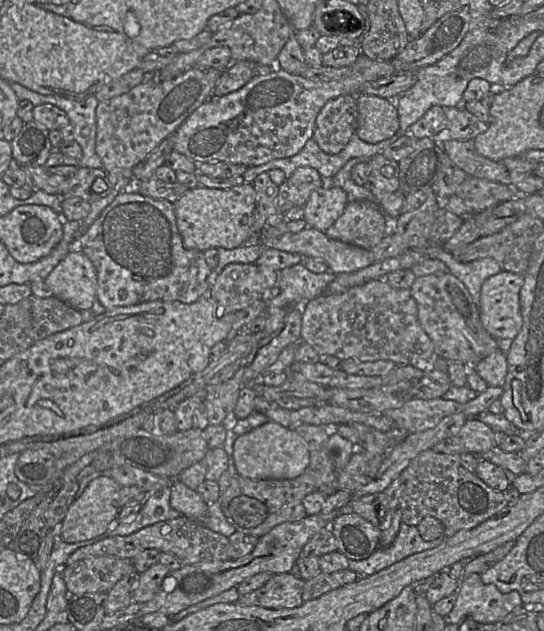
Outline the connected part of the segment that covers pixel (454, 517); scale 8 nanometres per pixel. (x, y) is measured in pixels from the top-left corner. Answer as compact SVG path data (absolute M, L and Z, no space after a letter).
M431 449L423 451L409 463L400 478L403 482L402 522L418 526L424 517L434 517L442 523L444 537L472 529L508 505L503 492L494 491L461 465L459 454L438 453Z

